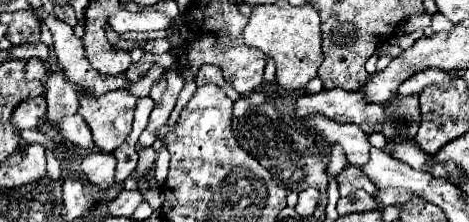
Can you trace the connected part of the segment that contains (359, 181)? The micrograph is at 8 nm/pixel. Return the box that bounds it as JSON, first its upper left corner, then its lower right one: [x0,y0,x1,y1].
[339,165,377,197]

